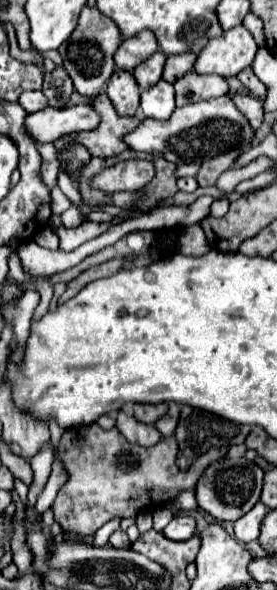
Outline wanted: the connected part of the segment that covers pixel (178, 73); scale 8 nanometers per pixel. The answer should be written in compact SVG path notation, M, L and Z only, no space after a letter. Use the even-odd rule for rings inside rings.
M185 54L185 56L167 56L167 64L165 64L165 70L163 70L163 78L167 82L175 82L179 80L181 76L185 76L187 72L193 70L193 64L195 64L195 54Z

